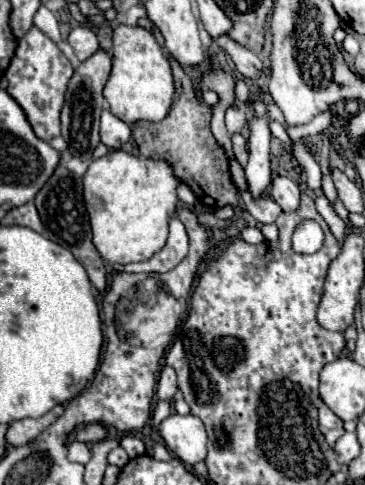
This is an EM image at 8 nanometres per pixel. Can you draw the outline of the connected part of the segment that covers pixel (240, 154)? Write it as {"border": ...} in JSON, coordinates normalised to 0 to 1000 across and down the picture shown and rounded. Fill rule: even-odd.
{"border":[[[647,272],[647,276],[636,276],[636,297],[641,297],[641,322],[658,334],[658,342],[668,346],[679,338],[679,289],[658,272]]]}

